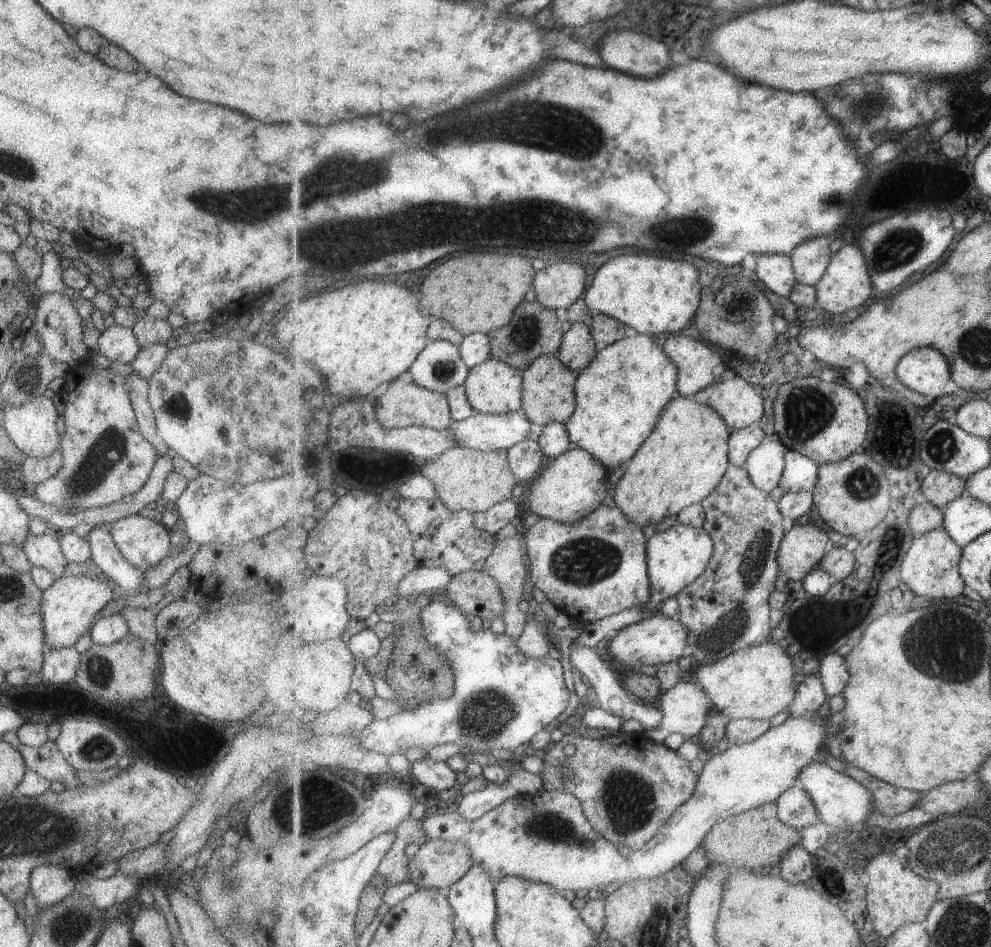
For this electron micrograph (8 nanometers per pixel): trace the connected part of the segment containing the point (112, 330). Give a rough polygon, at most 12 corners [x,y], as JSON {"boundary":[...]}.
{"boundary":[[114,324],[95,350],[110,362],[130,364],[140,347],[131,329]]}

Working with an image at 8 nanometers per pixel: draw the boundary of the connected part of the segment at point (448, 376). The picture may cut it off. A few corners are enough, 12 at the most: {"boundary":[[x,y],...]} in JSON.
{"boundary":[[431,341],[411,366],[414,383],[447,393],[471,368],[459,345]]}

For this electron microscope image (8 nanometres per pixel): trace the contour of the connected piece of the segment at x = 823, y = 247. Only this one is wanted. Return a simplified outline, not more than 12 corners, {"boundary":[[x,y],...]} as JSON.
{"boundary":[[834,238],[799,244],[790,256],[797,281],[816,286],[834,253]]}

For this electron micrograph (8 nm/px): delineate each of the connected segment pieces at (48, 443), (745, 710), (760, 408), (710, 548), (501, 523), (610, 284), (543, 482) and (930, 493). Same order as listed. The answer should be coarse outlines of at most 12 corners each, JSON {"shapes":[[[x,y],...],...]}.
{"shapes":[[[37,396],[6,404],[1,426],[25,458],[60,447],[58,414]],[[775,641],[695,674],[729,721],[771,720],[798,692]],[[737,375],[693,397],[733,432],[759,423],[763,390]],[[677,522],[647,542],[661,608],[706,572],[714,541]],[[515,499],[474,514],[481,532],[496,536],[519,518]],[[657,254],[607,258],[587,306],[642,334],[681,332],[699,270]],[[580,447],[526,486],[540,518],[578,522],[602,506],[611,470]],[[933,470],[923,494],[928,502],[947,508],[967,493],[967,480]]]}

